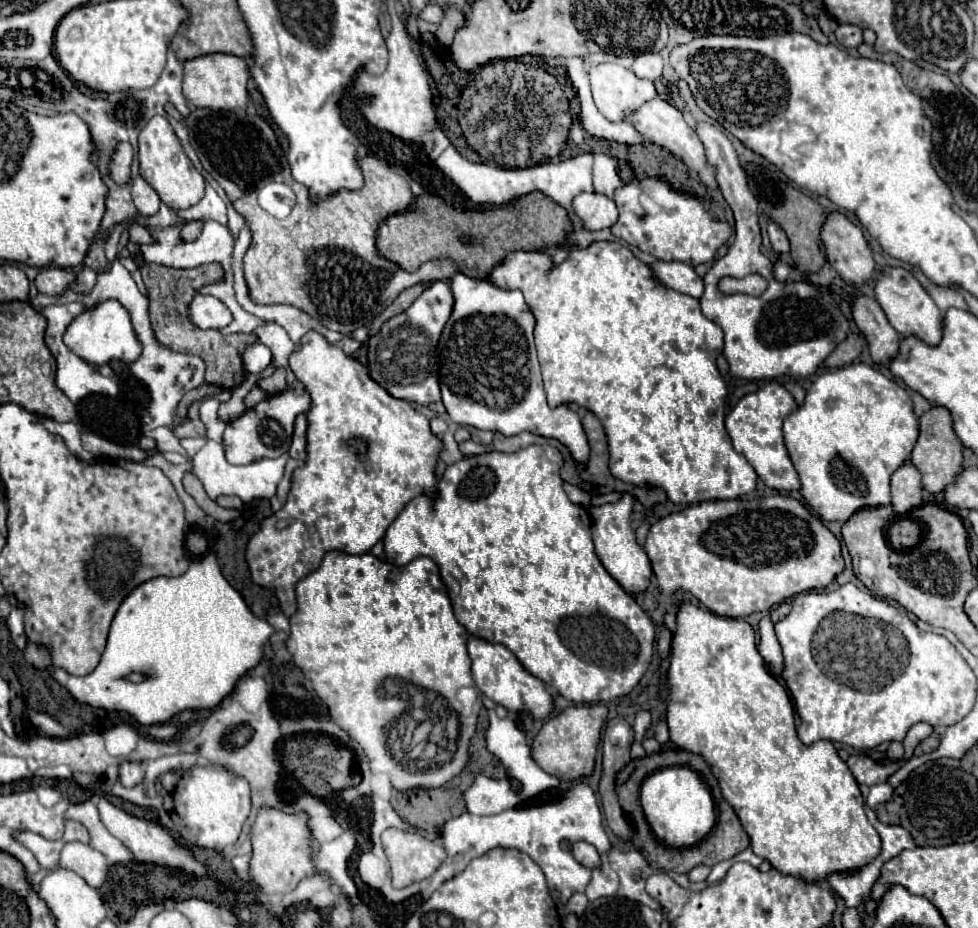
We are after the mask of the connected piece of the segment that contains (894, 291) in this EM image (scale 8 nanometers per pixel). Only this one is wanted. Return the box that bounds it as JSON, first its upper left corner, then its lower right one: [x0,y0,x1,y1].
[874,266,944,346]

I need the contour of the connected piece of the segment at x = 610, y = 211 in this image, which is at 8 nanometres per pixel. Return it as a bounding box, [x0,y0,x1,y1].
[574,194,618,230]

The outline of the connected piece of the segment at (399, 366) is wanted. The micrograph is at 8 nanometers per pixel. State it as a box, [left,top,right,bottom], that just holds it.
[368,280,454,404]

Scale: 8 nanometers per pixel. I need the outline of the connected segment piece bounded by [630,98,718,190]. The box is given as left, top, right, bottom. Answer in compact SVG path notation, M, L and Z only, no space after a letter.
M654 98L652 102L646 102L646 106L642 106L638 112L634 112L630 116L630 124L636 128L636 132L640 132L644 136L646 142L660 146L662 150L670 152L672 156L680 158L690 172L696 172L696 180L712 190L718 190L718 182L716 182L716 168L712 164L708 164L706 154L704 154L704 144L700 142L700 138L694 134L694 130L684 122L680 110L676 110L672 104Z

